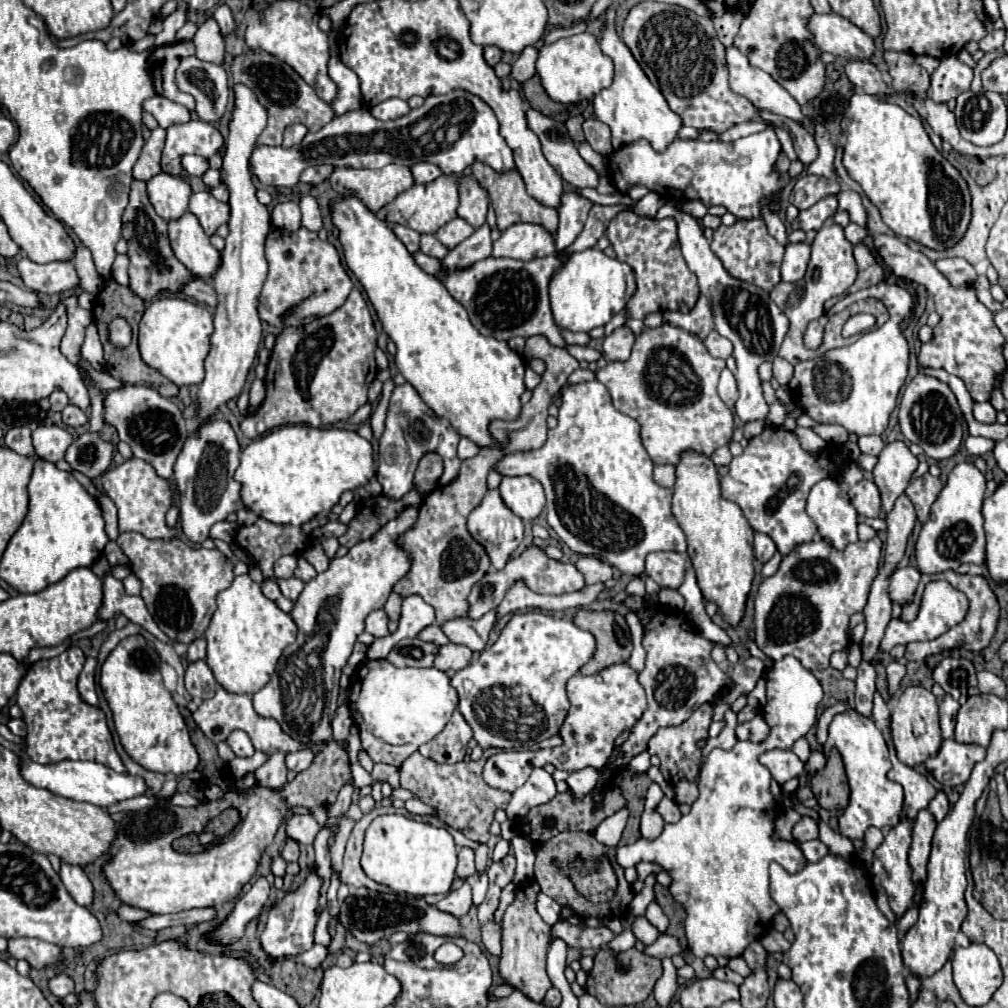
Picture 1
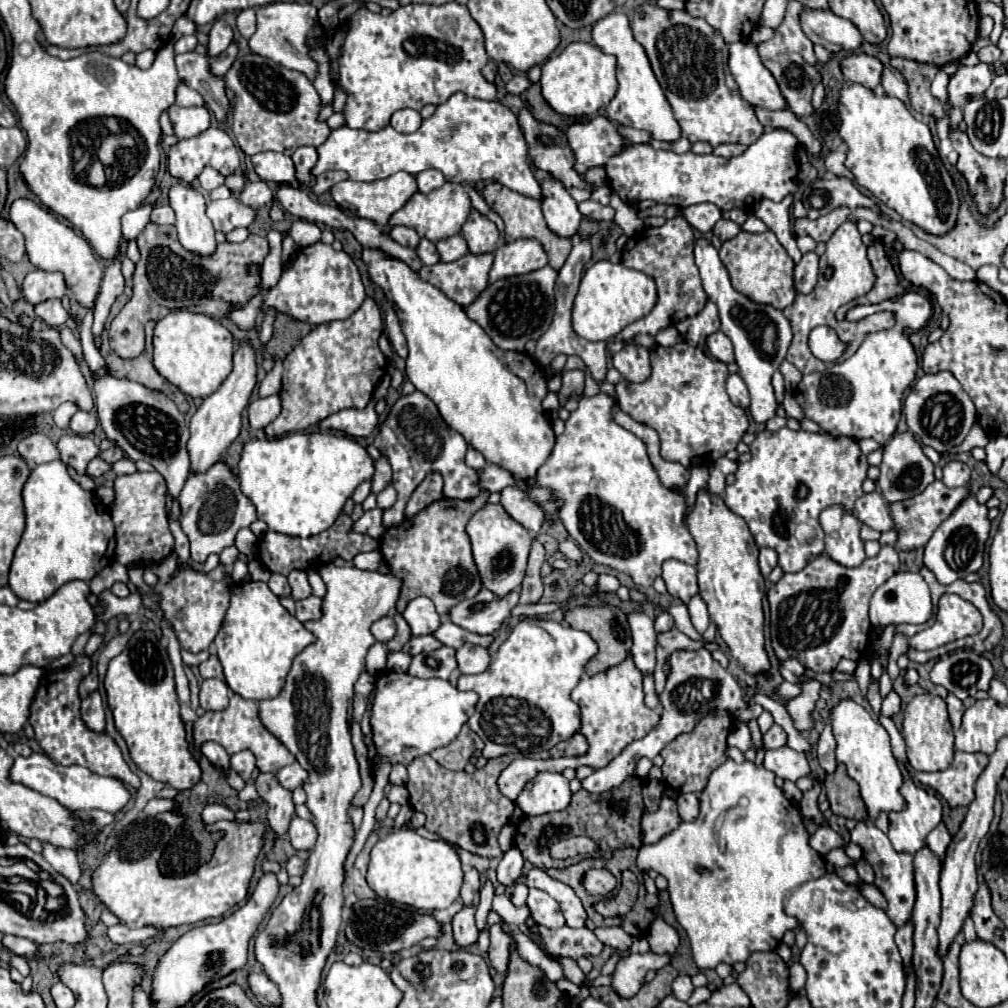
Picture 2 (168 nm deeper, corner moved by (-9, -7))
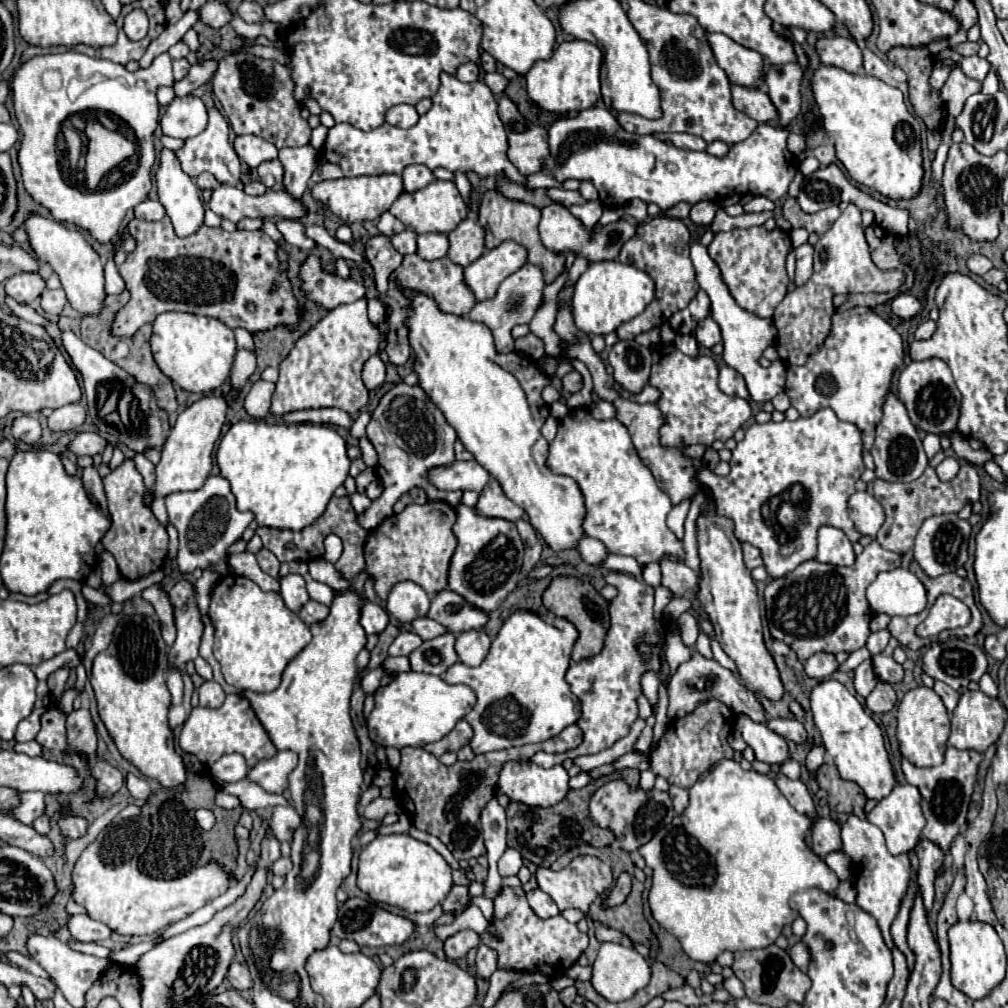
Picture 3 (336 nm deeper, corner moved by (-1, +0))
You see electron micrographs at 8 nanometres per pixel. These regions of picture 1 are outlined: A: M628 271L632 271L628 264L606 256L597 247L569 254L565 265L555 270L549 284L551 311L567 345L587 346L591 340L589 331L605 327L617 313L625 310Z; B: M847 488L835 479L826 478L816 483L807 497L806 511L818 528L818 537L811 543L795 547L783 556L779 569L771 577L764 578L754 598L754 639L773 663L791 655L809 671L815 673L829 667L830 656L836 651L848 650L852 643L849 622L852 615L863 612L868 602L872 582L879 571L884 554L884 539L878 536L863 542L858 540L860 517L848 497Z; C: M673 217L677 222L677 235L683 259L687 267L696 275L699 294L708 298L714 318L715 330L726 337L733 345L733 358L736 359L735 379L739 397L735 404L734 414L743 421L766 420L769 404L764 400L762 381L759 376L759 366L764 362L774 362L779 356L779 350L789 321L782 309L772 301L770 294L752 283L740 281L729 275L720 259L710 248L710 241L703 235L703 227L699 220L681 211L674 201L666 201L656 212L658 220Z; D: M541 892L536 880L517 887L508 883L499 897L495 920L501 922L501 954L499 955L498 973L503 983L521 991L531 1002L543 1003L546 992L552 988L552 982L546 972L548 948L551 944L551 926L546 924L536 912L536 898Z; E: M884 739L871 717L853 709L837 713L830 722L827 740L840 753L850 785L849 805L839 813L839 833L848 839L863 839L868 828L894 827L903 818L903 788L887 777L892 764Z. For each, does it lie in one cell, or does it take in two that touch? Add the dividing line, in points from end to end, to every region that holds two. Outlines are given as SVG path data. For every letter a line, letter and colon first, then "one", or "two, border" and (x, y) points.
A: two, border (560, 328), (574, 331), (587, 333)
B: two, border (818, 537), (823, 538), (839, 550), (850, 542), (859, 540)
C: one
D: two, border (518, 887), (513, 900), (504, 910), (502, 922)
E: one

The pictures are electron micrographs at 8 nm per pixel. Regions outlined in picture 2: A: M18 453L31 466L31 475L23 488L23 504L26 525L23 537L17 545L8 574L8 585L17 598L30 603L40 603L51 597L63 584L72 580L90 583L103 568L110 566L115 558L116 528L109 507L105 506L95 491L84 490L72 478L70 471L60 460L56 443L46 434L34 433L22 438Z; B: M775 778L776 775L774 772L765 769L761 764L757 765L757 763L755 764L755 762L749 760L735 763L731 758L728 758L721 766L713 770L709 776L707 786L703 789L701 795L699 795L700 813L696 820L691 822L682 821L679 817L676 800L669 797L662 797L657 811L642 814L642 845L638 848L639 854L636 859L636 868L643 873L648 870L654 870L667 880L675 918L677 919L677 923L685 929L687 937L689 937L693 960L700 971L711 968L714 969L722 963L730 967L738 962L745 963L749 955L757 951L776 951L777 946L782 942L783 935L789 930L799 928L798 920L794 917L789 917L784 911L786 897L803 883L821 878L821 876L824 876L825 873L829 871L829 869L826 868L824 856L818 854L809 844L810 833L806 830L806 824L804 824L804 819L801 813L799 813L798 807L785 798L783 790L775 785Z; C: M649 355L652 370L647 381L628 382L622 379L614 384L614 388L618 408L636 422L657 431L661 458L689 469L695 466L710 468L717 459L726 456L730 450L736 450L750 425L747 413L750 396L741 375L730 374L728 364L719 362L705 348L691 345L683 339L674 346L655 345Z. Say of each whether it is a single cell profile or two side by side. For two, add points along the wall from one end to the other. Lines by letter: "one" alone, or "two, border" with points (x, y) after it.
A: two, border (59, 460), (54, 459), (31, 466)
B: two, border (681, 820), (677, 827), (656, 841), (642, 844)
C: two, border (730, 374), (725, 380), (726, 393), (732, 403), (746, 410)

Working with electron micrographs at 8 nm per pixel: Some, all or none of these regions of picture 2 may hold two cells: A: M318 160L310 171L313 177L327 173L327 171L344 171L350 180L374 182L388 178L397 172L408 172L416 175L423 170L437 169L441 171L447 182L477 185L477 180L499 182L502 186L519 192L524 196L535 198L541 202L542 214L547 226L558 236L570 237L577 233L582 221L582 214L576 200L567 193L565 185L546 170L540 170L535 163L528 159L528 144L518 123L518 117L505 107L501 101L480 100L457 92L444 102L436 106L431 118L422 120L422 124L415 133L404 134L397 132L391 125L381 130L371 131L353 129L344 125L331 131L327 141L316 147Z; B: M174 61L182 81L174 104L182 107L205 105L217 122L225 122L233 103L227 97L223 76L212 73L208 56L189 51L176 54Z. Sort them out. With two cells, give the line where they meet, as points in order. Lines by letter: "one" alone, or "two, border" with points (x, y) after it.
A: two, border (528, 159), (532, 175), (540, 187), (541, 200)
B: two, border (182, 83), (194, 89), (202, 97), (205, 104)

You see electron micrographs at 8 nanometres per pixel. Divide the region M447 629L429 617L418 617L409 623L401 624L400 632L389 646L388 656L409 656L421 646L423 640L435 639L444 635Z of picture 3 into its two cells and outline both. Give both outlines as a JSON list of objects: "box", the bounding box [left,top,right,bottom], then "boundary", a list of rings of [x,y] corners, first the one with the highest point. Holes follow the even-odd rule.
[{"box":[400,617,447,640],"boundary":[[[418,617],[409,623],[401,624],[400,630],[415,633],[422,640],[435,639],[435,637],[444,635],[447,632],[447,629],[443,625],[437,623],[437,621],[433,621],[433,619],[429,619],[429,617]]]},{"box":[388,630,423,656],"boundary":[[[400,630],[399,635],[395,637],[395,640],[389,646],[388,656],[409,656],[414,649],[421,646],[421,643],[423,643],[423,640],[419,635],[410,633],[410,631]]]}]

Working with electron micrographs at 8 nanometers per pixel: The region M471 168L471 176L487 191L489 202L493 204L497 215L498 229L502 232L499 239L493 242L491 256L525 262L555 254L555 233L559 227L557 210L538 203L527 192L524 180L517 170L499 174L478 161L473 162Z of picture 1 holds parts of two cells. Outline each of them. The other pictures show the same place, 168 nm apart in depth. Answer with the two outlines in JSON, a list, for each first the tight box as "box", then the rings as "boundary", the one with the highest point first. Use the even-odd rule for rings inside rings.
[{"box":[471,161,559,236],"boundary":[[[478,161],[473,162],[471,168],[471,176],[474,176],[474,179],[480,183],[481,187],[486,189],[489,202],[493,204],[495,214],[497,215],[499,231],[503,232],[516,223],[533,223],[544,227],[548,233],[555,236],[559,227],[557,210],[552,207],[542,206],[541,203],[538,203],[538,201],[527,192],[524,180],[517,170],[499,174],[486,164]]]},{"box":[491,223,555,261],"boundary":[[[516,223],[503,231],[493,242],[491,256],[519,261],[555,254],[555,236],[533,223]]]}]

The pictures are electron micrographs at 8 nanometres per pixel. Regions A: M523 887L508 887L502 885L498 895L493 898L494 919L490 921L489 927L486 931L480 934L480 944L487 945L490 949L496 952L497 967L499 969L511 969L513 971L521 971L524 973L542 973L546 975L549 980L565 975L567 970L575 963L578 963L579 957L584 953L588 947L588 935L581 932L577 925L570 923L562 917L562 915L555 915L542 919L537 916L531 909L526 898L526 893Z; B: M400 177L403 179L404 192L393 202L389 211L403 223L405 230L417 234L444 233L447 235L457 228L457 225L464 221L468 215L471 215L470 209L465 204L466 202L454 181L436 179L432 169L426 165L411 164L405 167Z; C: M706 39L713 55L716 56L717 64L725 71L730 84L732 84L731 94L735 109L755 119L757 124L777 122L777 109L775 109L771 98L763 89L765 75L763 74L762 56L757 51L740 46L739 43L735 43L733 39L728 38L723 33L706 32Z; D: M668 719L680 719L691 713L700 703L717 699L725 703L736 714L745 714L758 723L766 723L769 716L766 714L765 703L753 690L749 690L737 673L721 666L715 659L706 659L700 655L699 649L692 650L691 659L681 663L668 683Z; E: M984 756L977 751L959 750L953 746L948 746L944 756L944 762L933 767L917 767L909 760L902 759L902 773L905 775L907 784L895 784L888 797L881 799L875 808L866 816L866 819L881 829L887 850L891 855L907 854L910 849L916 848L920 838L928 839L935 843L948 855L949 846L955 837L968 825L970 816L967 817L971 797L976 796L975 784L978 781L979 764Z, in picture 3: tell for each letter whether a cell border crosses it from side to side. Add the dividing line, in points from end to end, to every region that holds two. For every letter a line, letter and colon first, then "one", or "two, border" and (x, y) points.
A: one
B: two, border (435, 179), (413, 192), (404, 192)
C: two, border (732, 84), (747, 86), (762, 88)
D: one
E: two, border (907, 784), (912, 784), (920, 795), (920, 809), (925, 819), (921, 830), (922, 837)

